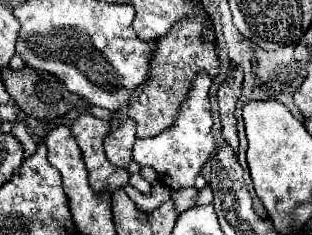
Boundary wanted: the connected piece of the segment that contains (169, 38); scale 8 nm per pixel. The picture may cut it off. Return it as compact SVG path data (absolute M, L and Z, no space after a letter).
M185 19L177 23L163 39L157 41L155 55L151 57L151 71L147 75L147 83L143 87L135 87L129 105L123 105L115 117L117 119L133 119L137 125L137 137L159 135L165 127L169 127L175 119L175 113L185 99L191 81L199 69L207 71L211 77L217 75L219 57L217 49L211 43L205 43L201 37L203 21L201 19Z

